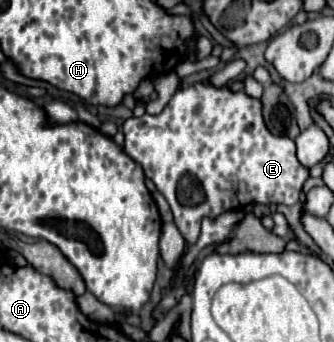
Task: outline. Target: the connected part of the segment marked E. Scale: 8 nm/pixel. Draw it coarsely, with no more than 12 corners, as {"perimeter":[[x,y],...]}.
{"perimeter":[[179,88],[123,124],[189,246],[201,220],[299,200],[263,104]]}

